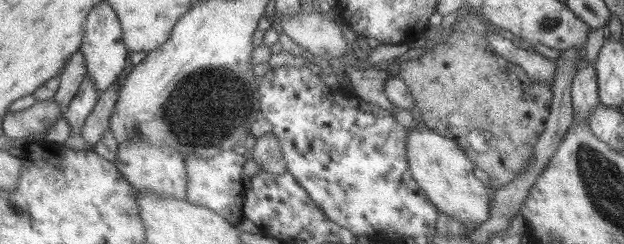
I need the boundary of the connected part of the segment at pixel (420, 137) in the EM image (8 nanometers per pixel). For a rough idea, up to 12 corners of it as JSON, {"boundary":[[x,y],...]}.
{"boundary":[[406,131],[411,175],[453,219],[481,223],[491,191],[452,139]]}

